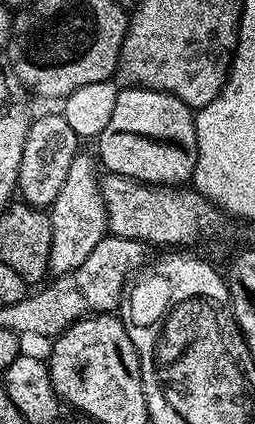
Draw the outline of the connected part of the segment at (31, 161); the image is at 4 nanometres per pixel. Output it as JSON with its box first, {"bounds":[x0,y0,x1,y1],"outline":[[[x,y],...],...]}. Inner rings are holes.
{"bounds":[17,112,80,210],"outline":[[[61,112],[46,113],[43,117],[35,116],[31,120],[18,172],[17,192],[20,197],[22,193],[21,200],[25,204],[40,210],[54,204],[56,195],[60,195],[60,187],[64,187],[64,179],[68,179],[68,167],[72,167],[72,159],[76,159],[80,152],[78,144],[80,138]]]}

